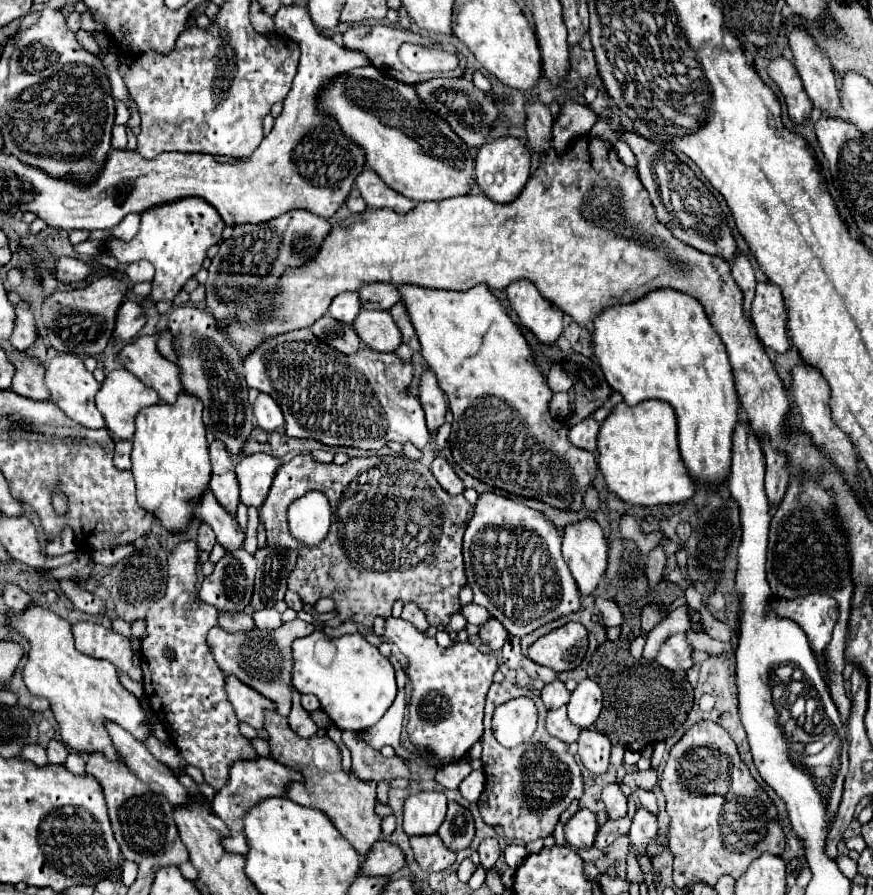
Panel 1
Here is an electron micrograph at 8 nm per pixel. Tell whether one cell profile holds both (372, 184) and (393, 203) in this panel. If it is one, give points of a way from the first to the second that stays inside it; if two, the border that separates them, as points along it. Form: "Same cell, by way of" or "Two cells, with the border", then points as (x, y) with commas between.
Same cell, by way of (383, 190)

